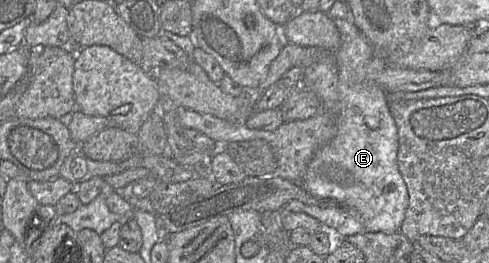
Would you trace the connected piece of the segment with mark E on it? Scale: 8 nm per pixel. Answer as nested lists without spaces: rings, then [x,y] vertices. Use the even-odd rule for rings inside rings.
[[[350,18],[334,22],[341,36],[341,44],[333,52],[340,96],[337,131],[332,140],[316,150],[300,185],[314,198],[335,199],[343,207],[319,207],[292,200],[284,208],[312,216],[336,238],[365,232],[399,232],[409,194],[397,163],[398,133],[388,108],[388,93],[376,83],[377,76],[389,63],[375,56],[375,49]]]

